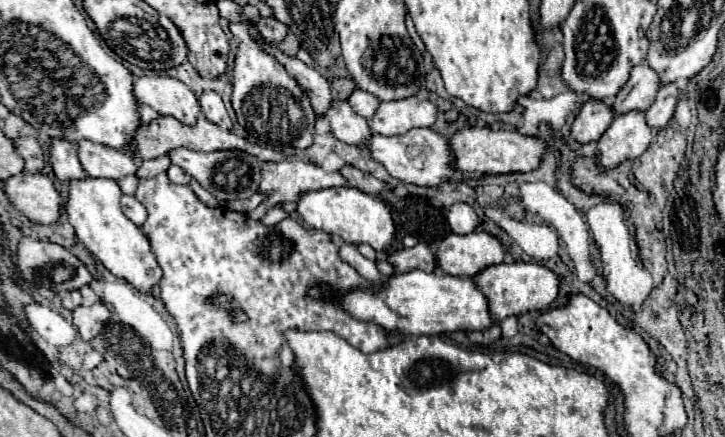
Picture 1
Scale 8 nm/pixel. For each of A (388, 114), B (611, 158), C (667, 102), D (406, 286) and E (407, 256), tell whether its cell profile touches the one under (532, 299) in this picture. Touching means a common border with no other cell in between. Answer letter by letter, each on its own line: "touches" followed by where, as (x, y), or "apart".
A: apart
B: apart
C: apart
D: touches (487, 299)
E: apart

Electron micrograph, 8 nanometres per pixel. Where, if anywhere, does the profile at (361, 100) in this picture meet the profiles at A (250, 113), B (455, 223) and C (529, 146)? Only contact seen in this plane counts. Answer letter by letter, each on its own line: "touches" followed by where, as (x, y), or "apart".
A: apart
B: apart
C: apart

